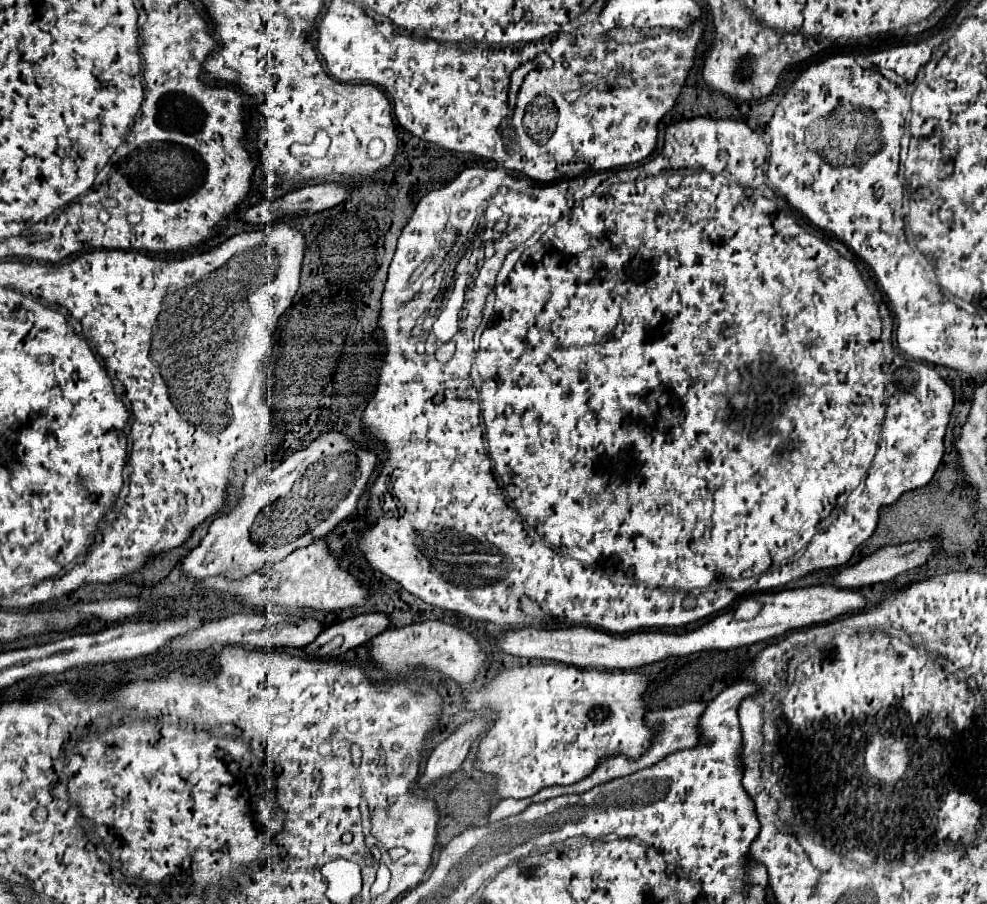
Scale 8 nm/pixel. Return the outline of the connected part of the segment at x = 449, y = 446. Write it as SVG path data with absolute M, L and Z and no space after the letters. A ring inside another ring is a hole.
M694 117L694 119L684 119L684 121L678 121L678 123L672 123L672 125L668 125L668 127L666 127L666 133L664 133L664 145L662 145L662 149L660 149L660 151L658 151L658 153L656 153L656 155L654 155L654 157L652 157L652 159L648 159L648 161L646 161L646 163L642 163L642 165L640 165L640 167L638 167L638 165L636 165L636 167L626 167L626 169L612 169L612 171L602 171L602 173L592 173L592 175L586 175L586 177L576 177L576 179L568 179L568 181L554 181L554 183L534 183L534 181L530 181L530 179L526 179L526 177L512 177L512 175L509 175L509 174L508 174L508 173L507 173L507 172L506 172L506 169L504 169L504 168L503 168L503 167L497 167L497 168L494 168L494 169L486 169L486 168L484 168L484 167L469 167L469 168L466 168L466 169L464 169L464 171L462 171L462 173L460 173L460 175L458 175L458 177L456 177L456 179L454 179L454 181L452 181L452 183L448 183L448 185L446 185L446 187L440 187L440 189L434 189L434 191L430 191L430 193L426 193L426 195L424 195L424 197L422 197L422 199L420 199L420 201L418 201L418 205L416 205L416 209L414 209L414 213L412 213L412 219L410 219L410 223L408 223L408 225L406 225L406 227L404 227L404 231L402 231L402 235L400 235L400 239L398 239L398 245L396 245L396 253L394 253L394 259L392 259L392 263L390 263L390 269L388 269L388 281L386 281L386 287L384 287L384 295L382 295L382 315L380 315L380 321L378 321L378 325L380 325L380 327L382 327L382 329L384 329L384 337L386 337L386 359L384 359L384 365L382 365L382 371L380 371L380 379L378 379L378 387L376 387L376 393L374 393L374 397L372 397L372 399L370 399L370 403L368 403L368 407L366 407L366 409L364 409L364 415L362 415L362 421L364 421L364 425L366 425L366 429L368 429L368 431L370 431L370 433L372 433L372 435L374 435L374 437L376 437L376 439L380 439L380 441L384 441L384 443L386 443L386 445L388 445L388 449L390 449L390 457L388 457L388 461L386 461L386 465L384 465L384 469L382 469L382 473L380 473L380 477L378 477L378 481L376 481L376 483L374 483L374 487L372 487L372 489L370 489L370 501L368 501L368 523L370 523L370 527L372 527L372 535L362 535L362 539L360 539L360 551L362 551L362 553L364 553L364 555L366 555L366 559L368 559L368 561L370 561L370 565L372 565L372 567L374 567L374 569L378 569L378 571L382 571L382 573L384 573L384 575L388 575L388 577L390 577L390 579L394 579L394 581L398 581L398 583L400 583L400 585L402 585L402 587L404 587L404 589L406 589L406 591L410 591L410 593L412 593L412 595L416 595L416 597L420 597L420 599L422 599L422 601L426 601L426 603L430 603L430 605L436 605L436 607L438 607L438 608L441 608L441 609L443 609L443 610L449 610L449 611L456 611L456 613L460 613L460 615L466 615L466 617L470 617L470 619L476 619L476 621L488 621L488 623L496 623L496 625L500 625L500 627L512 627L512 625L538 625L538 623L540 623L540 625L550 625L550 623L552 623L552 625L594 625L594 627L598 627L598 629L606 629L606 631L612 631L612 633L624 633L624 631L636 631L636 629L652 629L652 627L656 627L656 629L660 629L660 627L682 627L682 625L688 625L688 623L694 623L694 621L698 621L698 619L704 619L704 617L708 617L708 615L712 615L712 613L718 613L718 611L722 611L722 609L726 609L726 607L728 607L728 605L730 605L730 603L732 603L732 601L734 601L734 599L736 599L736 597L738 597L738 593L740 593L740 595L742 595L742 593L744 593L744 594L745 594L745 593L756 593L756 591L766 591L766 589L776 589L776 587L782 587L782 585L786 585L786 583L790 583L790 581L794 581L794 579L798 579L798 577L802 577L802 575L808 575L808 573L812 573L812 571L818 571L818 569L832 569L832 567L840 567L840 565L844 565L844 563L846 563L846 561L848 561L848 559L850 559L850 557L852 557L852 553L854 553L854 549L856 549L856 547L858 547L858 545L860 545L860 543L864 543L864 541L866 541L866 539L868 539L868 537L870 537L870 535L872 535L872 533L874 533L874 529L876 529L876 523L878 523L878 509L880 509L880 507L882 507L882 505L890 505L890 503L894 503L894 501L896 501L896 499L898 499L898 497L900 497L900 495L902 495L902 493L904 493L904 491L910 491L910 489L918 489L918 487L924 487L924 485L926 485L926 483L928 483L928 481L930 481L930 479L932 479L932 475L934 475L934 471L936 471L936 469L938 469L938 465L940 465L940 461L942 461L942 455L944 455L944 433L946 433L946 425L948 425L948 415L950 415L950 409L952 409L952 405L954 405L954 391L952 391L952 389L950 389L950 387L948 387L948 385L946 385L946 383L944 383L944 381L942 381L942 377L940 377L940 375L938 375L938 373L936 373L936 371L934 371L934 367L932 367L932 365L928 365L928 363L922 363L922 361L914 361L914 359L902 359L902 357L900 357L900 355L898 355L898 353L896 353L896 355L888 355L888 353L886 353L886 351L884 351L884 342L891 342L891 334L892 334L892 330L893 330L893 325L892 325L892 315L890 315L890 310L889 310L889 309L888 309L888 306L887 306L887 304L886 304L886 303L885 303L885 302L884 302L884 301L883 301L883 300L882 300L882 297L881 297L881 296L880 296L880 294L879 294L879 292L878 292L878 291L874 291L874 296L875 296L875 298L876 298L876 303L877 303L877 304L878 304L878 307L876 307L876 303L874 303L874 299L872 299L872 295L870 295L870 291L868 291L868 287L866 287L866 283L864 283L864 279L862 279L862 275L860 275L860 273L858 273L858 269L856 269L856 265L854 265L854 263L852 263L852 261L848 261L848 259L846 259L846 257L842 257L842 255L840 255L840 253L838 253L838 251L836 251L836 249L832 249L832 247L830 247L830 245L826 245L826 243L824 243L824 241L822 241L822 239L820 239L820 237L816 237L816 235L812 235L812 233L810 233L810 231L806 231L806 229L804 229L804 227L802 227L802 225L798 225L798 223L796 223L796 221L794 221L794 217L792 217L792 215L790 215L790 211L788 211L788 205L786 205L786 203L784 203L784 201L782 201L782 199L780 199L780 197L778 197L778 195L776 195L776 193L774 193L774 191L772 191L772 189L770 189L770 187L768 187L768 185L766 185L766 181L764 181L764 161L766 161L766 153L768 153L768 149L766 149L766 145L764 145L764 141L762 141L762 137L760 137L760 135L758 135L758 133L754 133L754 131L752 131L752 129L750 129L750 127L748 127L748 125L744 125L744 123L738 123L738 121L722 121L722 119L718 119L718 121L716 121L716 119L710 119L710 117ZM498 209L499 209L499 211L500 211L500 213L504 213L504 215L502 215L502 221L506 221L506 223L508 223L508 231L507 231L507 233L505 233L505 234L503 234L503 235L502 235L502 236L501 236L501 237L500 237L500 239L499 239L499 241L497 241L497 242L496 242L496 243L495 243L495 257L494 257L494 260L477 260L477 257L468 257L468 258L467 258L467 260L461 260L461 258L462 258L462 254L464 254L464 253L465 253L465 251L466 251L466 249L467 249L467 248L468 248L468 246L469 246L469 244L470 244L470 242L471 242L471 241L472 241L472 240L473 240L473 239L474 239L474 238L475 238L475 236L476 236L476 234L475 234L475 235L471 235L471 236L470 236L470 235L468 235L468 236L469 236L469 237L468 237L468 236L465 236L465 237L462 237L462 235L464 235L464 234L474 234L474 233L475 233L475 232L476 232L476 231L477 231L477 225L478 225L478 220L479 220L479 218L480 218L480 217L481 217L481 216L485 216L485 210L491 210L491 213L496 213L496 212L498 212ZM475 374L480 374L480 377L482 377L482 387L480 387L480 393L478 393L478 389L476 389L476 387L475 387ZM888 383L890 383L890 403L886 403L886 385L888 385ZM492 462L493 462L493 471L498 471L498 475L500 475L500 479L502 479L502 487L498 487L498 486L499 486L499 484L498 484L498 483L496 483L496 479L494 479L494 473L492 473ZM494 553L498 553L498 559L476 559L476 557L478 557L478 555L494 555ZM526 599L528 599L528 601L530 601L530 603L536 603L536 605L538 605L538 609L540 609L540 617L538 617L538 619L532 619L532 607L526 607L526 605L524 605L524 601L526 601Z

